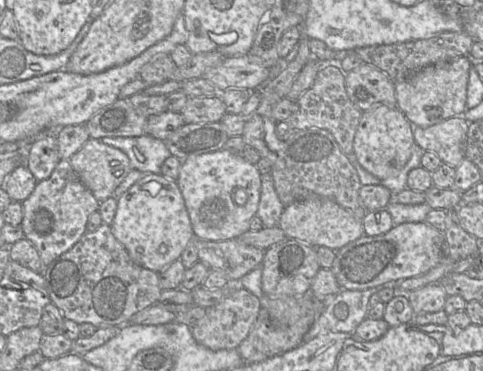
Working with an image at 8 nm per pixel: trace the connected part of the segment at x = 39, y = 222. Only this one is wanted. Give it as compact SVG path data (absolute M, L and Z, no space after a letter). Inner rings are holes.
M61 159L49 178L38 181L34 191L22 202L21 227L24 238L36 248L42 263L48 266L68 251L87 232L88 217L99 210L100 202L81 182L69 159Z

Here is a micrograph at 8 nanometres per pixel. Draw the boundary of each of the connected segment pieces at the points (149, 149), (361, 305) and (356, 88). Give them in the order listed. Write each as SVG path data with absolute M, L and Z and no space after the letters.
M150 135L138 137L104 137L103 143L123 151L134 169L143 173L161 173L163 162L172 154L164 141Z
M379 288L342 289L332 298L326 299L322 312L306 333L304 341L327 332L355 332L367 316L369 298L378 290Z
M362 63L346 73L349 99L362 111L377 105L397 106L395 83L373 65Z

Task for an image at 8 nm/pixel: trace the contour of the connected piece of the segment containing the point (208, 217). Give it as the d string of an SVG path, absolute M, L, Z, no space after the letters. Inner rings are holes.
M221 149L191 156L182 161L176 181L184 198L196 238L210 241L224 241L236 239L250 230L251 219L256 215L260 201L261 174L256 165L244 159L241 153L232 153Z

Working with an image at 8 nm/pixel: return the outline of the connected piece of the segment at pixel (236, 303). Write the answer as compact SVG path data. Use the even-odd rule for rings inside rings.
M236 286L219 304L206 308L204 318L191 329L196 342L213 351L235 349L247 337L251 327L257 320L261 309L261 301L243 287Z

